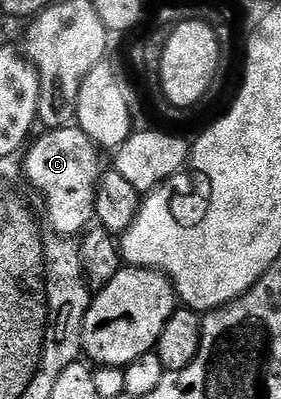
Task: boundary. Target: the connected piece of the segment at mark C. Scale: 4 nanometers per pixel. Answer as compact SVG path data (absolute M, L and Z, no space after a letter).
M57 126L45 130L35 140L24 153L25 176L41 191L50 226L61 236L80 237L95 220L97 182L103 171L101 160L97 157L99 149L86 132L76 126Z

